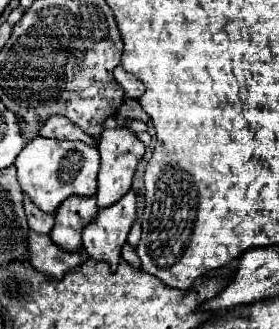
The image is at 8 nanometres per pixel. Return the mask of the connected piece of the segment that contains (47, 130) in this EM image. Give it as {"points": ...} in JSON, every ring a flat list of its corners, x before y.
{"points":[[51,115,47,117,41,127,39,127,39,135,41,137,53,137,53,139,69,139,69,141,85,141,89,145,97,145,95,139,91,139,85,131,81,131,79,127,75,127,67,117,63,115]]}

